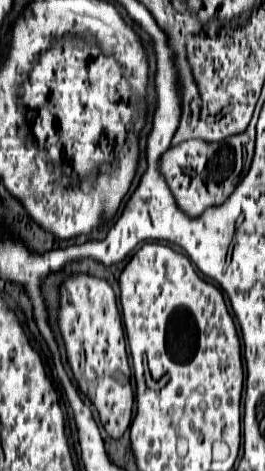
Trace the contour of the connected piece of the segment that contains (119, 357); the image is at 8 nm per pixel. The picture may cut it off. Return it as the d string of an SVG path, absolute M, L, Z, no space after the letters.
M91 275L69 277L61 287L59 329L65 341L69 365L81 391L99 409L105 431L113 439L119 439L131 425L135 395L131 385L131 367L127 361L125 331L111 285Z

